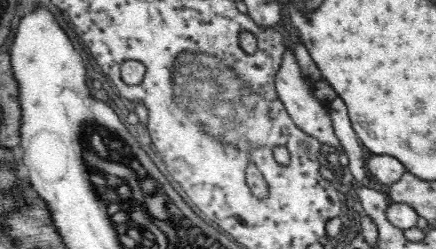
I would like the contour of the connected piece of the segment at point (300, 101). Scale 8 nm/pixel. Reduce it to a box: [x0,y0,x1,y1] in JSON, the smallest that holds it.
[275,49,343,149]

